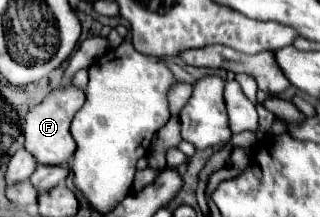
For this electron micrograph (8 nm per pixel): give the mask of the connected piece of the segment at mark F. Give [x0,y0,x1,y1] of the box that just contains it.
[24,86,84,166]

